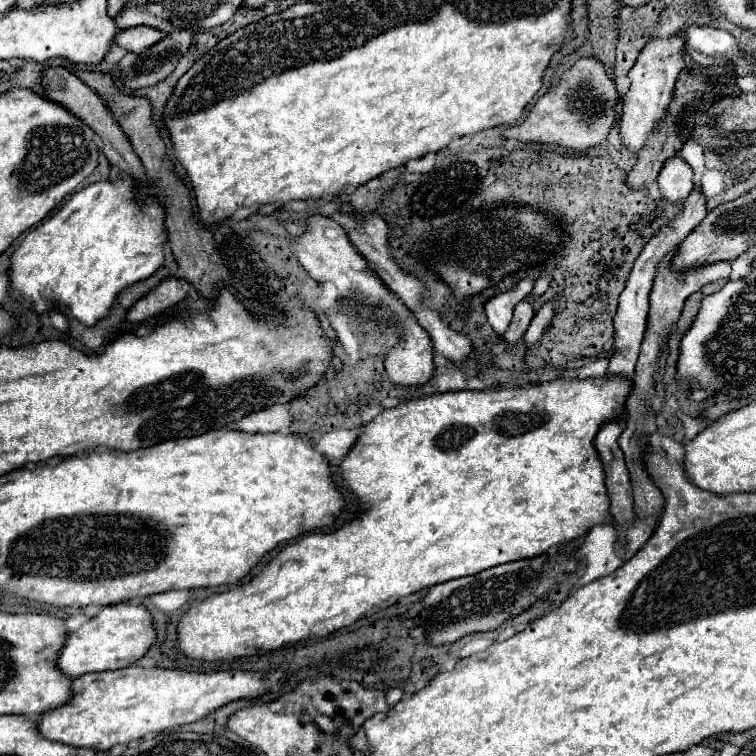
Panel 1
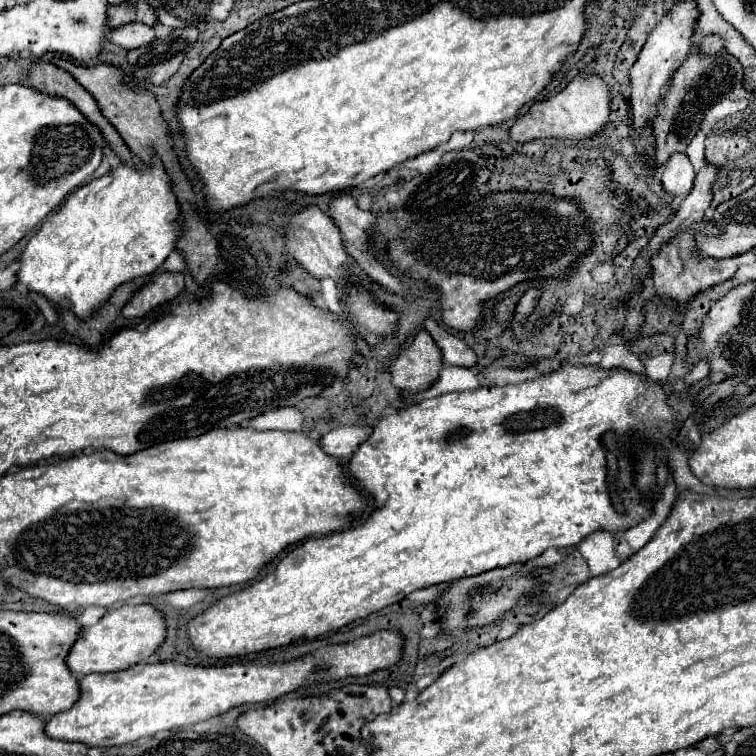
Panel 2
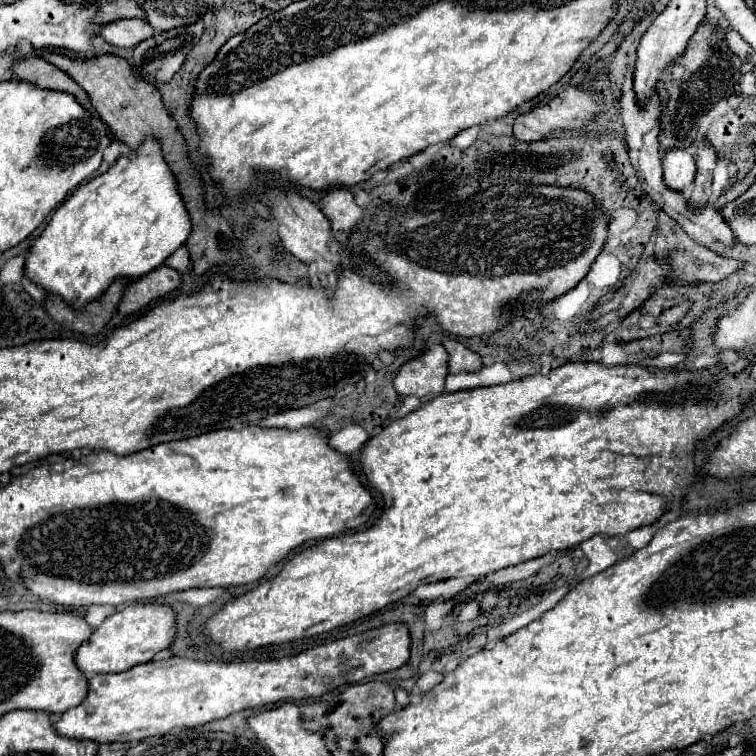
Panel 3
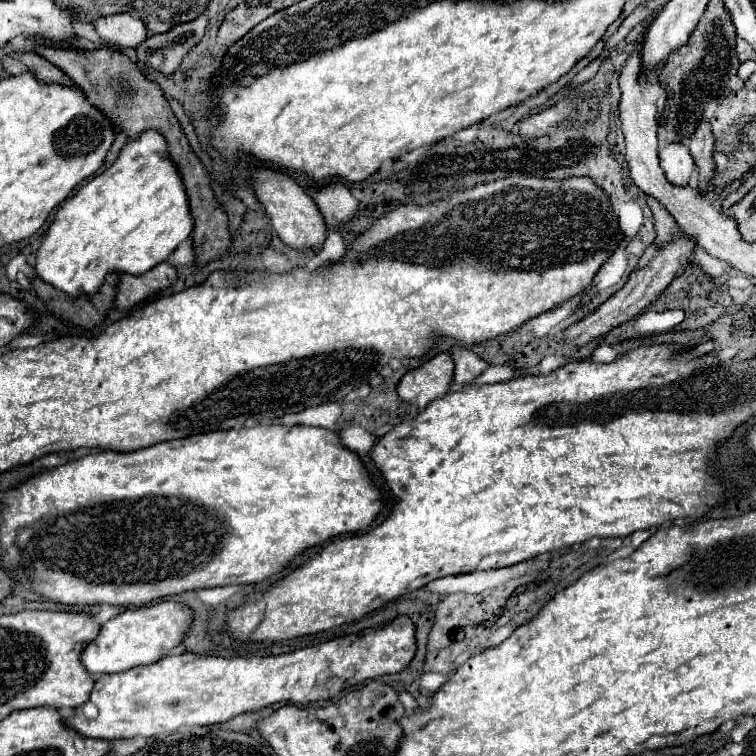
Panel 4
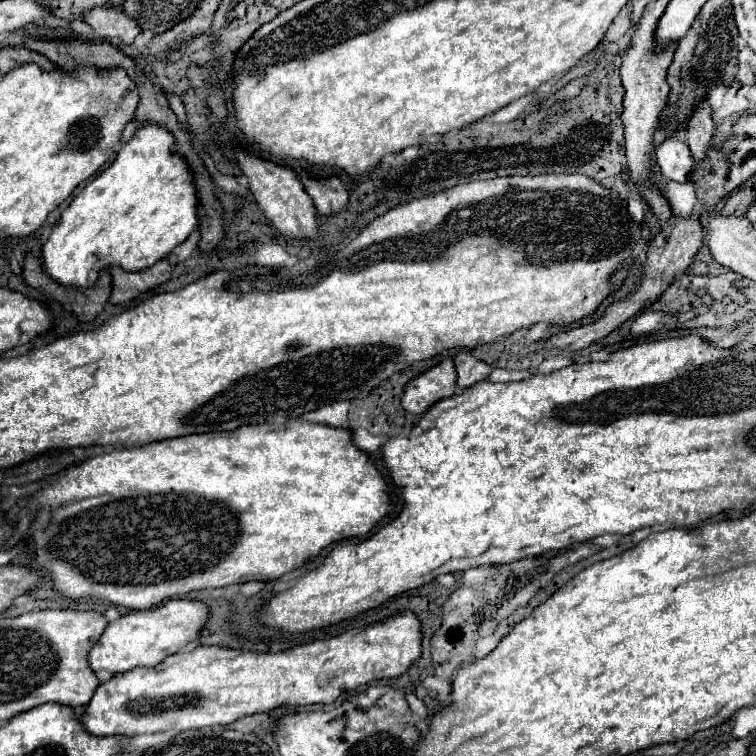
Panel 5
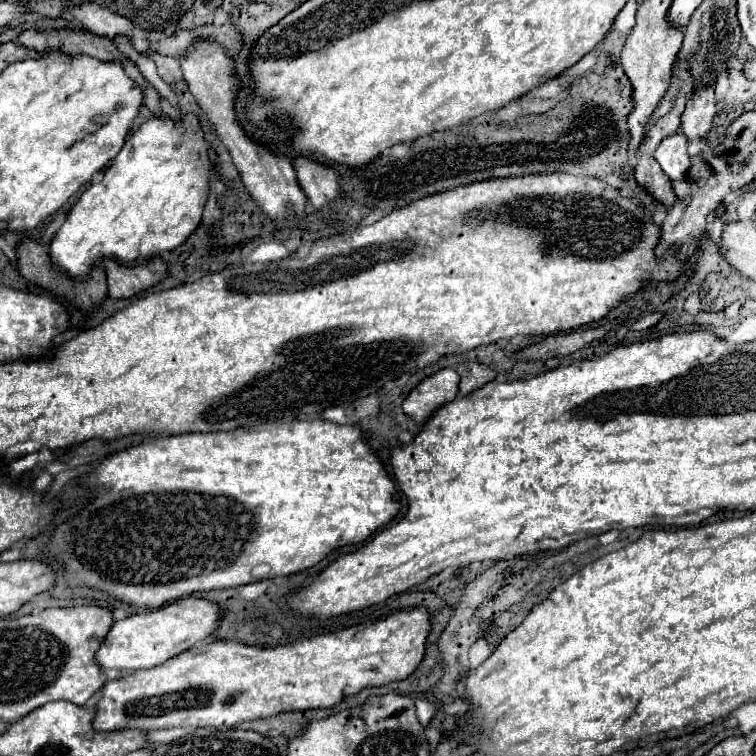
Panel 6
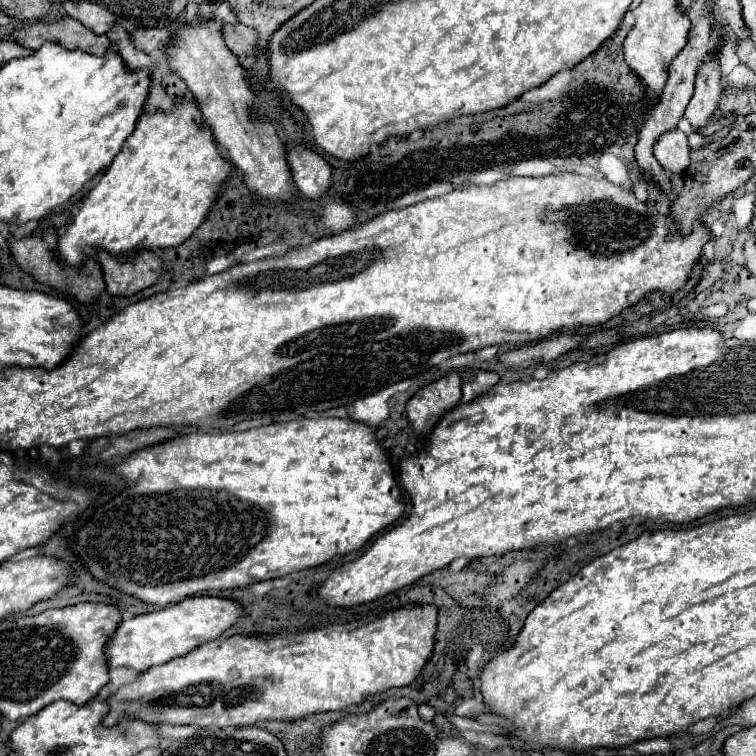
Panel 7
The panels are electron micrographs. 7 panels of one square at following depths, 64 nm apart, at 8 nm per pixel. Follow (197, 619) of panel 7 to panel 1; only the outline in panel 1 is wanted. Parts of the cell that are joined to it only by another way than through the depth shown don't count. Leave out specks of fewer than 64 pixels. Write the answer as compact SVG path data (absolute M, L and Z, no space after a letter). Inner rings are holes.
M114 604L102 608L94 618L84 622L76 632L68 632L60 654L56 656L56 666L68 678L76 678L88 672L118 670L140 660L150 644L154 642L154 626L148 610L132 604Z

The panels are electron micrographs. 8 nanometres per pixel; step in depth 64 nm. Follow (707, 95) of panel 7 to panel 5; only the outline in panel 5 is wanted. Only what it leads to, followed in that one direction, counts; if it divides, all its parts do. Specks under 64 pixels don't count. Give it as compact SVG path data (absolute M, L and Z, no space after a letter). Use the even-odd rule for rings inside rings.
M704 102L704 106L700 106L696 114L692 114L692 122L688 122L688 130L686 130L688 146L696 162L706 160L708 148L712 144L712 134L714 134L714 122L710 114L710 106Z

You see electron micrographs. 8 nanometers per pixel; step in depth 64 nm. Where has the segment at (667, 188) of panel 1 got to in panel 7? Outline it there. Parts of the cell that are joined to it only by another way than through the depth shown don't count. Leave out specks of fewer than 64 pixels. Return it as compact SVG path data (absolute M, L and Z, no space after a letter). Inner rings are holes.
M672 130L668 134L662 134L654 146L656 160L670 174L684 174L684 170L688 168L688 162L690 162L688 154L690 154L688 138L680 130Z

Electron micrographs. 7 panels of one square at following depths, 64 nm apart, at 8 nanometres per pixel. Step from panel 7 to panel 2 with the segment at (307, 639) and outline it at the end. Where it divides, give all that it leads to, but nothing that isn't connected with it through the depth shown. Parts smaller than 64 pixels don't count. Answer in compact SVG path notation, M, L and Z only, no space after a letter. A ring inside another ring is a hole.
M382 630L348 644L320 648L300 660L272 666L230 664L230 666L186 666L180 662L136 664L128 670L88 674L80 678L80 698L64 712L50 716L44 732L56 740L80 742L90 748L110 748L130 744L160 730L196 724L224 714L234 706L276 700L304 684L342 680L346 676L366 676L388 668L400 660L402 636L398 630Z

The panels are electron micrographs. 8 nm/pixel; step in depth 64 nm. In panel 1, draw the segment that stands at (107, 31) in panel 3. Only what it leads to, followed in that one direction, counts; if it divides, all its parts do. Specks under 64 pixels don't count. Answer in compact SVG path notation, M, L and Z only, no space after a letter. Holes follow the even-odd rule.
M136 26L136 28L128 28L128 30L122 30L118 36L116 36L116 44L122 46L124 50L128 52L134 52L134 54L140 54L142 50L154 46L156 42L162 40L162 32L158 30L152 30L148 26Z

